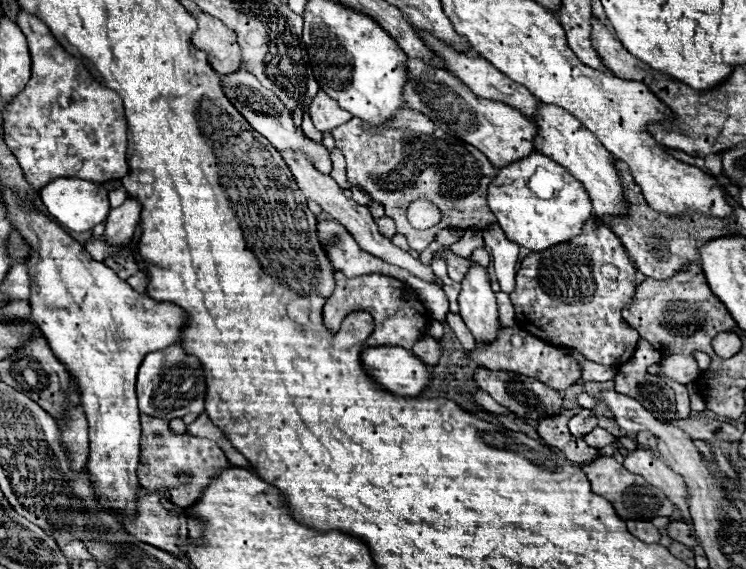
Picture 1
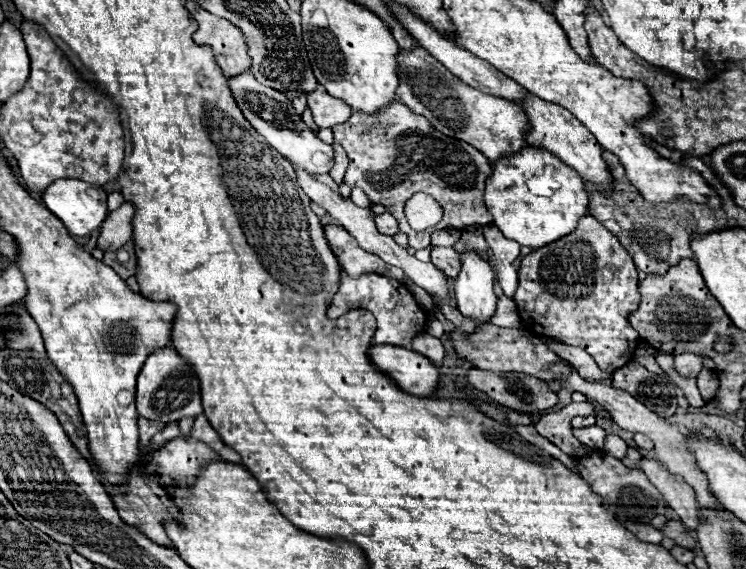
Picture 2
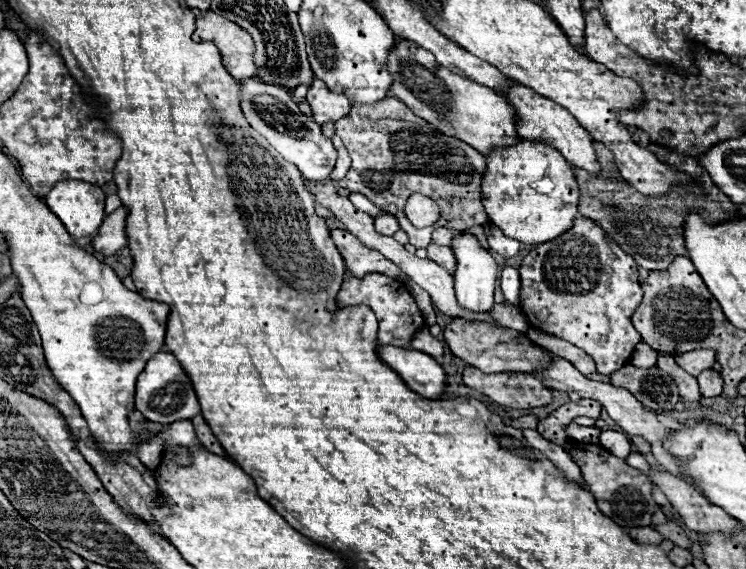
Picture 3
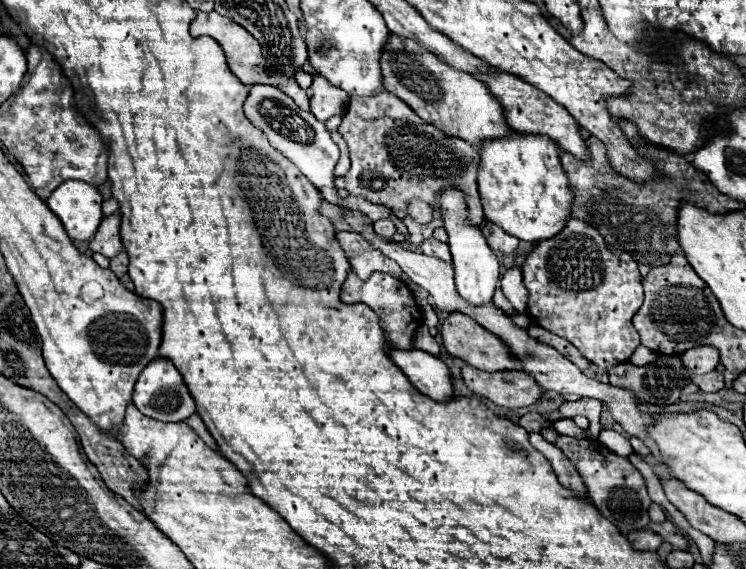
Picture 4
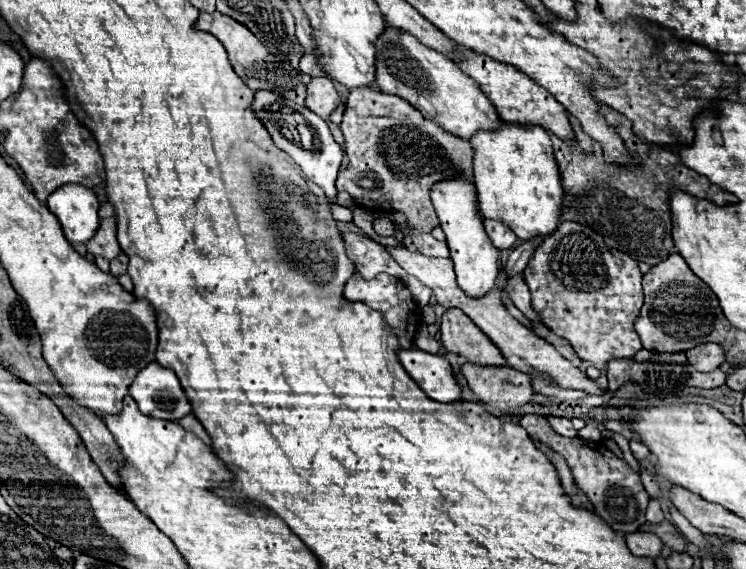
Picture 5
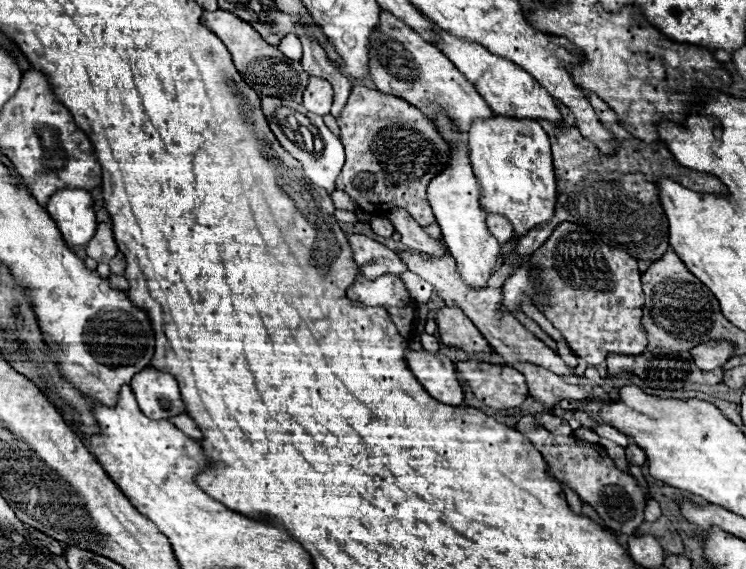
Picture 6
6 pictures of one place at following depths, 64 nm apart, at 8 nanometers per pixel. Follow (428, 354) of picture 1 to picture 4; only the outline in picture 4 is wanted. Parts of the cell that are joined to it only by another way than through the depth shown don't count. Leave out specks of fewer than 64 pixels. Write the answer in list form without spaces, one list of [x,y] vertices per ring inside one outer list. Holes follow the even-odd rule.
[[[422,326],[422,328],[416,332],[412,344],[414,344],[414,348],[424,350],[424,352],[428,352],[428,354],[432,354],[432,356],[440,356],[440,344],[436,342],[436,338],[432,338],[432,336],[428,334],[428,326]]]

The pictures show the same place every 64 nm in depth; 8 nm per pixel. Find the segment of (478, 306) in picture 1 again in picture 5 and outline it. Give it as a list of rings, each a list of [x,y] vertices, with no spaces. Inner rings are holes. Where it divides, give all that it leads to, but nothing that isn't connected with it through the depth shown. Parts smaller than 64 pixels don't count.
[[[462,178],[438,182],[430,190],[432,204],[440,218],[440,228],[446,234],[450,258],[454,262],[456,282],[472,298],[482,298],[494,288],[494,282],[498,278],[498,248],[490,244],[490,238],[484,232],[482,216],[478,216],[474,208],[474,194],[476,194],[476,188]]]

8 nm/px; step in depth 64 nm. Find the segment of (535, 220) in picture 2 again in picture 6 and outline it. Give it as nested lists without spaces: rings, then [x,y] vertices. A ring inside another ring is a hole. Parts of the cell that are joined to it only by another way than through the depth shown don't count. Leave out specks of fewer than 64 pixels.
[[[494,116],[490,120],[476,120],[468,132],[468,150],[474,174],[482,188],[480,204],[486,214],[504,214],[518,236],[526,236],[536,226],[546,226],[546,222],[554,216],[554,202],[558,196],[554,182],[554,166],[548,134],[534,120],[516,120],[506,116]]]

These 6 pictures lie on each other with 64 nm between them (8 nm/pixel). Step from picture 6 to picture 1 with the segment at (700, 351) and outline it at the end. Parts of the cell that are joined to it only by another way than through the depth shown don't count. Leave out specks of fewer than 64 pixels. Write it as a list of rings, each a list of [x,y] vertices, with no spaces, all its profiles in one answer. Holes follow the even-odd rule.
[[[672,354],[664,356],[660,360],[660,378],[670,378],[678,384],[690,384],[698,378],[700,370],[698,364],[692,356],[682,356],[682,354]]]

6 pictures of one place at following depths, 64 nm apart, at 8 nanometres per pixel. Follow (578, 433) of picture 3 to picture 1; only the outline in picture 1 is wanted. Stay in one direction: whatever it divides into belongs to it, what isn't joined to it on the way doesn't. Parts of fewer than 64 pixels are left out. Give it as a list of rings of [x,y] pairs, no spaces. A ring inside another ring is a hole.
[[[594,428],[590,434],[584,436],[584,442],[586,442],[588,446],[600,450],[600,448],[604,448],[604,446],[608,446],[608,444],[618,442],[618,438],[612,436],[612,434],[610,434],[608,430],[604,430],[604,428]]]

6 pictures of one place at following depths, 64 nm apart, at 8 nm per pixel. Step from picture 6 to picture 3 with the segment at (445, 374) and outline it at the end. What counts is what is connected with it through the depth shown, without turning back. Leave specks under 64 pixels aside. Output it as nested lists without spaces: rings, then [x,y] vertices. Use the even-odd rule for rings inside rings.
[[[378,346],[376,352],[412,392],[424,398],[438,398],[444,392],[444,370],[434,358],[418,350],[398,350],[396,346]]]

